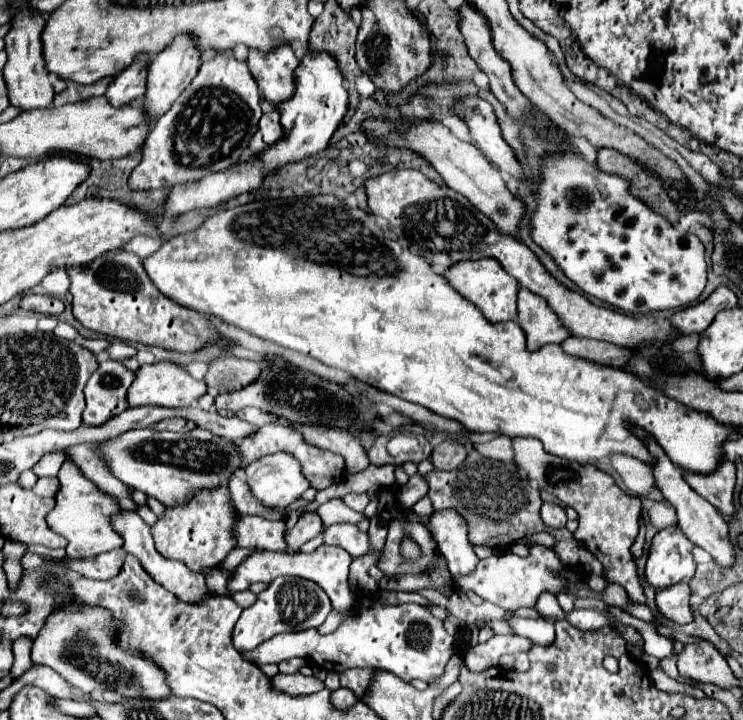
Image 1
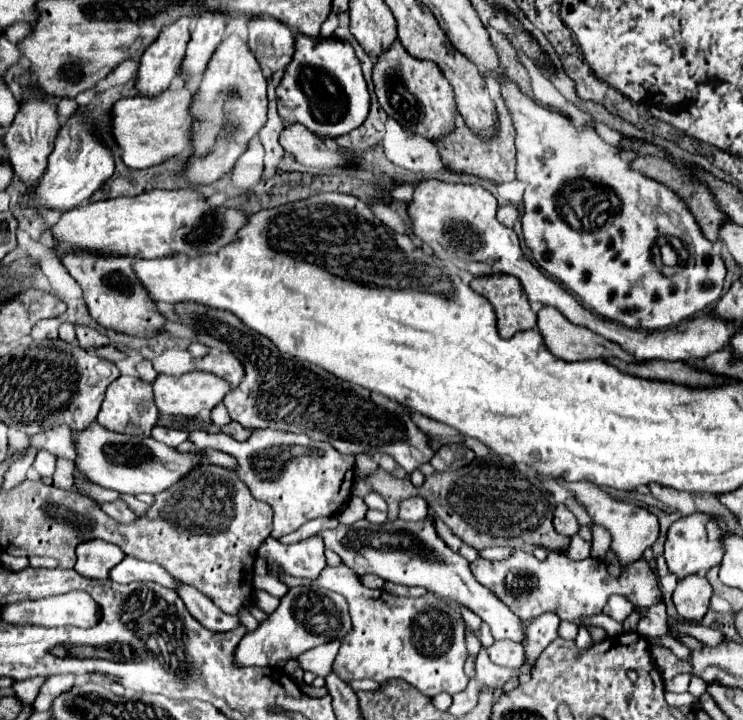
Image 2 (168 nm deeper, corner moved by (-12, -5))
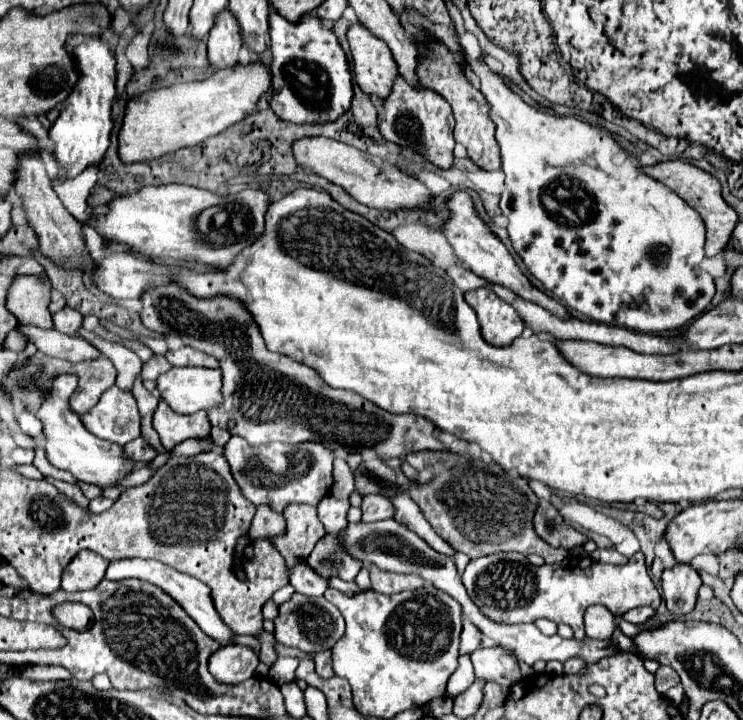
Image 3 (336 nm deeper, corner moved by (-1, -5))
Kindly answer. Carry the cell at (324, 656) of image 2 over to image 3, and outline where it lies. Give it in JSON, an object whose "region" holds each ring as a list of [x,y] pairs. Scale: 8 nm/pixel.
{"region":[[[277,658],[273,662],[273,666],[269,668],[269,680],[273,680],[277,686],[289,684],[289,682],[295,680],[295,668],[297,668],[297,660]]]}

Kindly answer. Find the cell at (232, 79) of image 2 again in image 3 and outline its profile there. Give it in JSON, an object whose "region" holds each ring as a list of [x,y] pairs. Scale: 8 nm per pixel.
{"region":[[[223,10],[215,18],[213,30],[209,32],[209,62],[213,68],[227,68],[229,64],[237,64],[237,52],[241,48],[241,34],[239,34],[239,22],[229,12]]]}

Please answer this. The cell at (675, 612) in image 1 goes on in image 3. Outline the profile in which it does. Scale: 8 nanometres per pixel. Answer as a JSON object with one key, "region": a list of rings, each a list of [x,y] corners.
{"region":[[[675,564],[673,568],[667,568],[663,572],[661,586],[669,612],[689,614],[695,608],[701,578],[699,572],[689,564]]]}

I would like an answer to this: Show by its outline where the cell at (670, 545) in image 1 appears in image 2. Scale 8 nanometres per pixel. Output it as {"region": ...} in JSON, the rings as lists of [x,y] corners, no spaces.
{"region":[[[694,512],[690,516],[684,516],[676,520],[670,530],[664,544],[664,558],[668,564],[668,570],[678,576],[686,578],[692,574],[704,574],[710,568],[718,566],[722,560],[722,548],[720,548],[720,534],[722,534],[722,520],[714,518],[712,514]]]}

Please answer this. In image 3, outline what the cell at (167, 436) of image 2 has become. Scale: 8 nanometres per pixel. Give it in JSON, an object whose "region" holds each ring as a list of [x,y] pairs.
{"region":[[[137,438],[129,444],[125,444],[123,456],[127,460],[133,460],[133,462],[151,462],[157,456],[157,452],[153,448],[149,448],[149,444],[145,444],[145,440]]]}

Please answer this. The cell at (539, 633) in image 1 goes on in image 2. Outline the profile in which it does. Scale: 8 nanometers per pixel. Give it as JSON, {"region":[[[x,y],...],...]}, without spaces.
{"region":[[[560,622],[558,626],[558,636],[564,640],[574,640],[578,634],[578,626],[574,622]]]}

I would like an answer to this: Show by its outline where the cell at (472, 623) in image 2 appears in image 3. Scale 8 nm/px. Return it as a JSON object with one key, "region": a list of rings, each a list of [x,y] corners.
{"region":[[[465,622],[463,624],[463,632],[461,632],[461,646],[459,646],[459,654],[471,654],[481,646],[481,630],[473,624],[473,622]]]}

